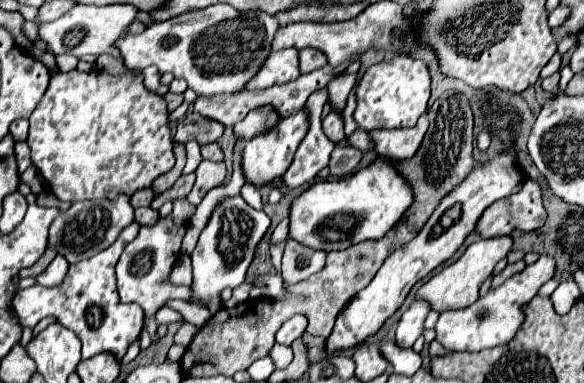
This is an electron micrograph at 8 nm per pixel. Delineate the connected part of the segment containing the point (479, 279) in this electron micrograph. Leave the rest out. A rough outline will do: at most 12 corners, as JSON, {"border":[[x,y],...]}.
{"border":[[512,236],[482,238],[420,290],[432,310],[466,308]]}

